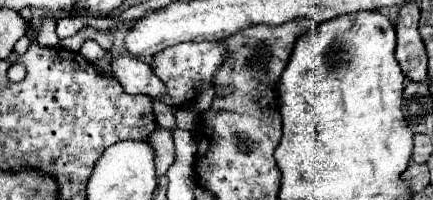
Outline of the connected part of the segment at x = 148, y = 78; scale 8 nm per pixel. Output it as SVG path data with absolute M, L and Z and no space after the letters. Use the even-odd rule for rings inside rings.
M127 54L127 56L109 56L109 66L113 70L113 76L121 82L125 92L131 94L145 94L145 96L161 96L165 94L165 84L157 74L153 72L151 64Z

